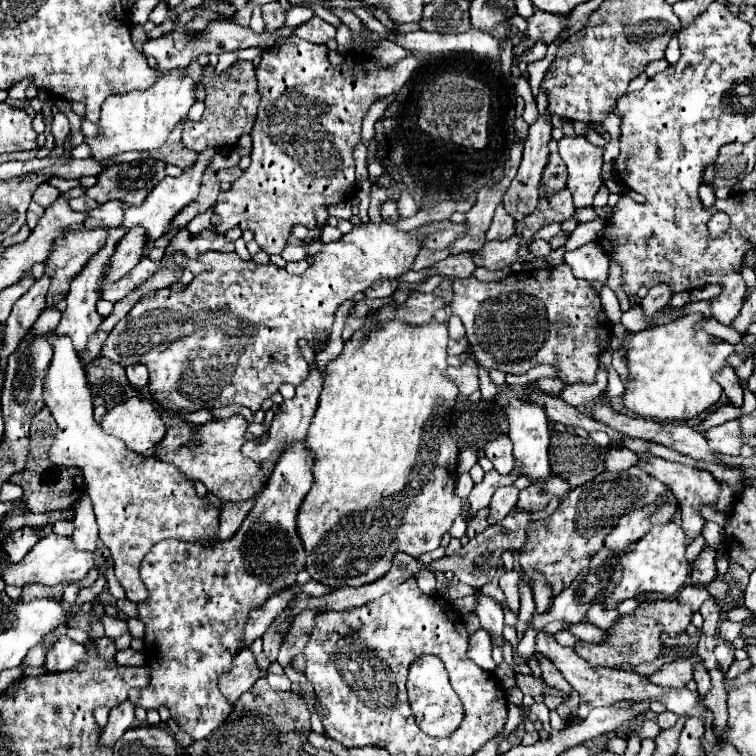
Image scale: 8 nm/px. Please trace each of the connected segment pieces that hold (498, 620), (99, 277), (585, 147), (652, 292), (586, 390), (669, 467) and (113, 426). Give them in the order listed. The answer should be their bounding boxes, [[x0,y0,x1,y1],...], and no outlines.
[[472,590,504,634],[56,226,126,352],[558,136,603,208],[640,286,672,316],[560,370,608,406],[638,452,720,544],[102,396,166,456]]

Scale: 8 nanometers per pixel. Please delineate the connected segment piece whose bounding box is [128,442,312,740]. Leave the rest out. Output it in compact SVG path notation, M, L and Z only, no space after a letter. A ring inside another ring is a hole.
M298 442L292 450L288 450L288 454L280 456L268 486L262 490L256 506L232 538L216 544L214 548L202 548L198 544L178 540L164 540L152 546L140 568L140 576L150 592L150 598L138 604L138 618L146 624L144 642L148 666L152 668L152 680L146 688L130 689L128 698L135 706L152 710L166 704L178 726L194 740L206 738L228 718L234 706L224 702L224 696L218 690L218 676L232 666L232 660L238 654L238 644L242 642L250 610L260 608L274 592L294 584L296 574L306 566L306 552L296 532L296 514L310 486L312 456L304 442Z

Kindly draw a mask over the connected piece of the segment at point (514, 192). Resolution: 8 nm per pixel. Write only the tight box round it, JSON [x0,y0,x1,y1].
[504,116,550,220]

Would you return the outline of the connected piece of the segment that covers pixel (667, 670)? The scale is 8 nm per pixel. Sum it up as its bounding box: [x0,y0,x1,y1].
[648,654,700,688]

